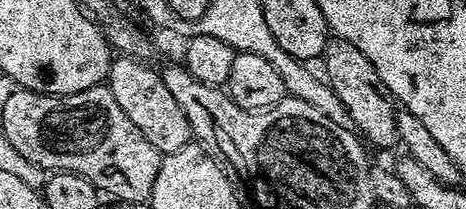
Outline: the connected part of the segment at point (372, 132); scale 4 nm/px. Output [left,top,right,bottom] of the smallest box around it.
[323,38,398,148]

